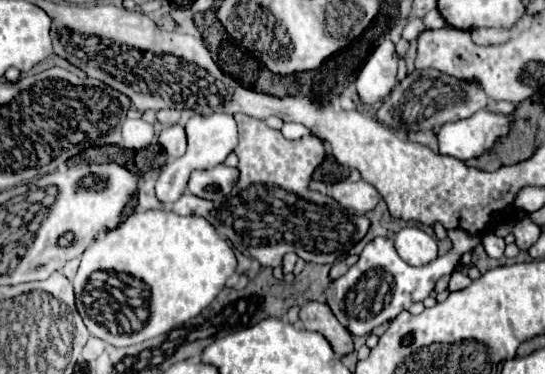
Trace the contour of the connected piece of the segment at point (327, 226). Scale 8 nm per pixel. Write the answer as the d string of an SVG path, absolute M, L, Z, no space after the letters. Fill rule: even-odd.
M247 114L233 116L239 126L235 154L239 156L237 168L241 178L237 188L219 202L185 192L171 210L183 216L203 216L207 222L215 224L241 254L249 254L261 266L279 266L287 252L295 252L305 262L317 264L333 264L337 258L345 256L367 234L369 218L349 212L333 198L307 192L313 170L327 156L327 142L317 136L287 140L281 130L271 130L263 120L255 120Z

